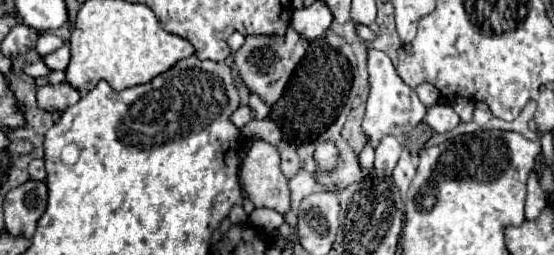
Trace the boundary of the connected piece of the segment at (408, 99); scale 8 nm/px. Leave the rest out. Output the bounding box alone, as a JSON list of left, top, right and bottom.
[361,48,427,148]

